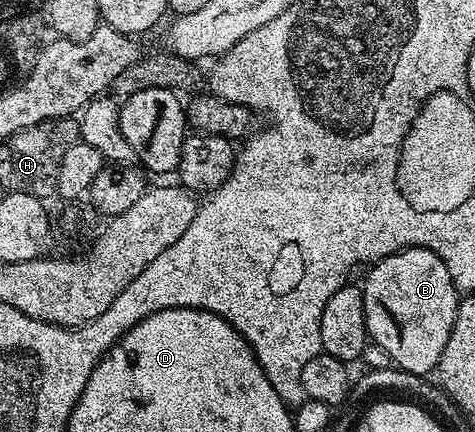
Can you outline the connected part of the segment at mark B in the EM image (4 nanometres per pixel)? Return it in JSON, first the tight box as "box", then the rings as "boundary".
{"box":[363,247,459,377],"boundary":[[[419,247],[384,256],[369,270],[363,283],[363,302],[370,341],[383,346],[397,368],[422,377],[432,373],[447,338],[451,338],[451,326],[455,326],[459,293],[451,282],[451,270],[439,254]]]}

